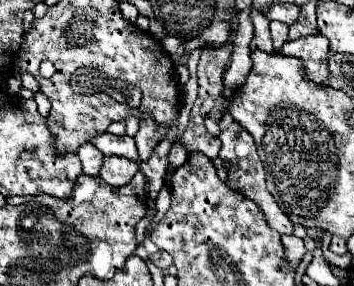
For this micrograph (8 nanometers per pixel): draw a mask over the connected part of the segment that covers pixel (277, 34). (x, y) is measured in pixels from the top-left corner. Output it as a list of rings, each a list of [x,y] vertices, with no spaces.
[[[279,21],[271,23],[271,37],[273,37],[275,49],[281,49],[281,45],[287,41],[287,31],[289,27],[285,23],[279,23]]]

